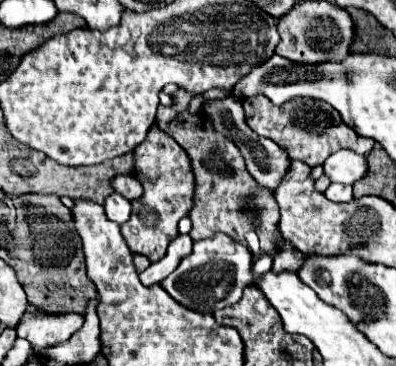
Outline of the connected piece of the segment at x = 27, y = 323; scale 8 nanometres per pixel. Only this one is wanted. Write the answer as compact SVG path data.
M32 307L24 313L16 327L16 337L30 341L32 349L44 349L48 345L56 345L66 341L74 331L78 331L84 323L82 315L38 315Z

